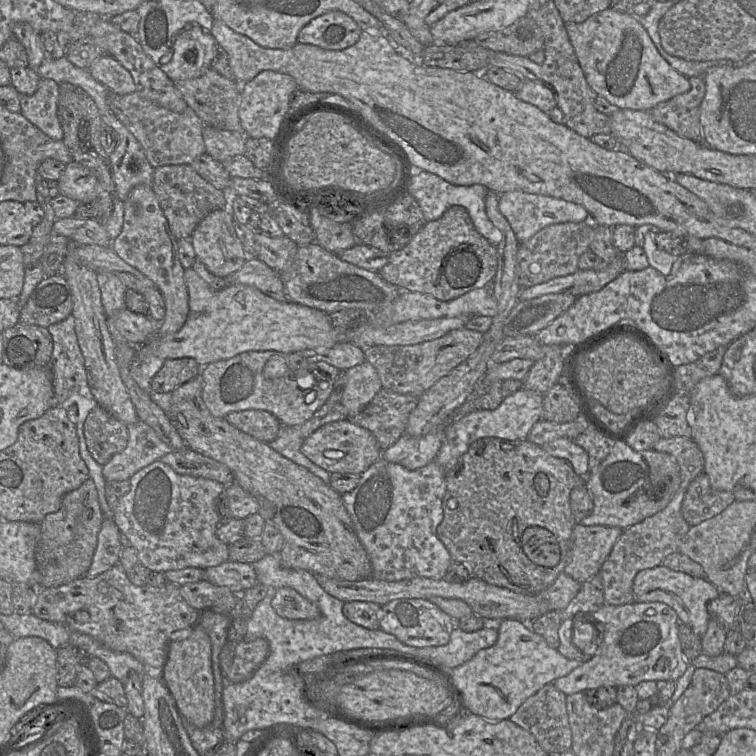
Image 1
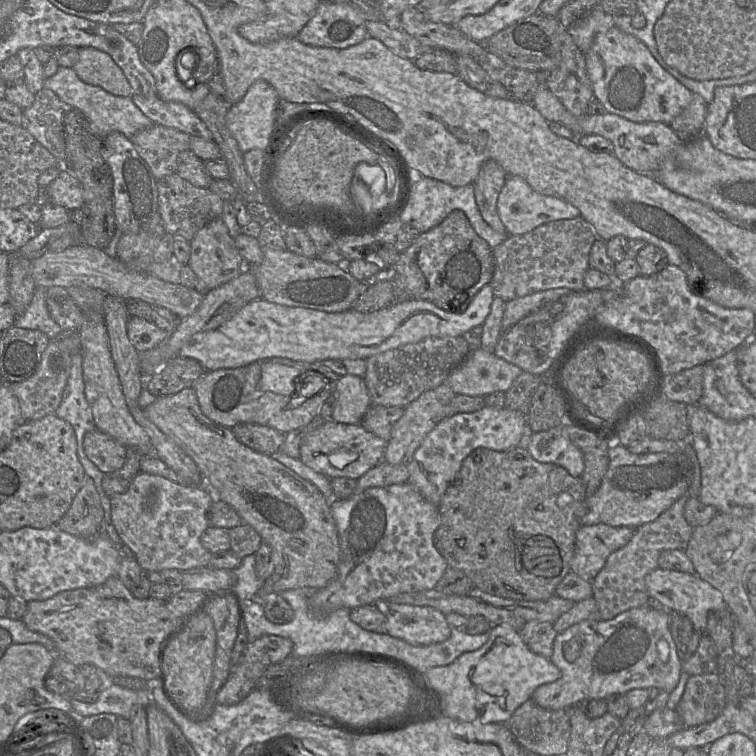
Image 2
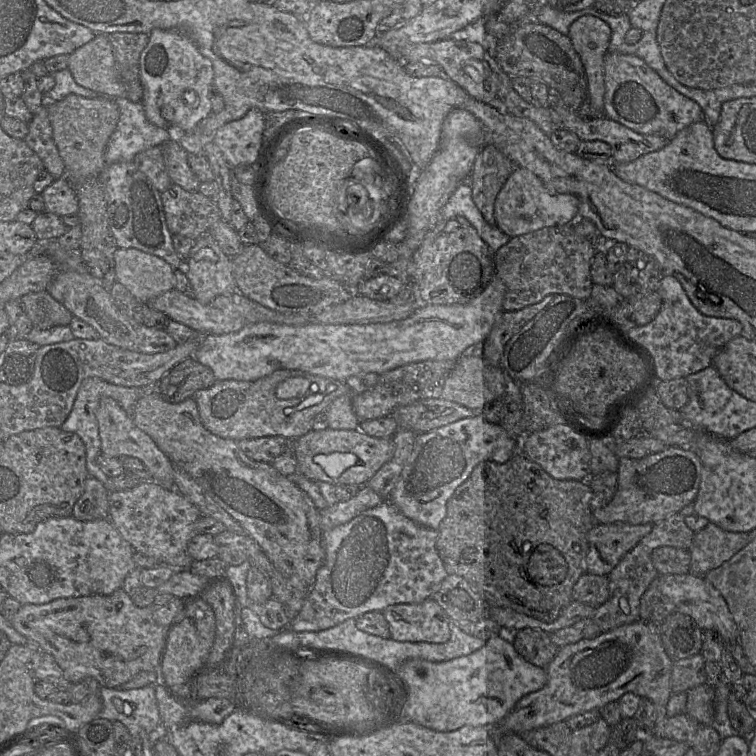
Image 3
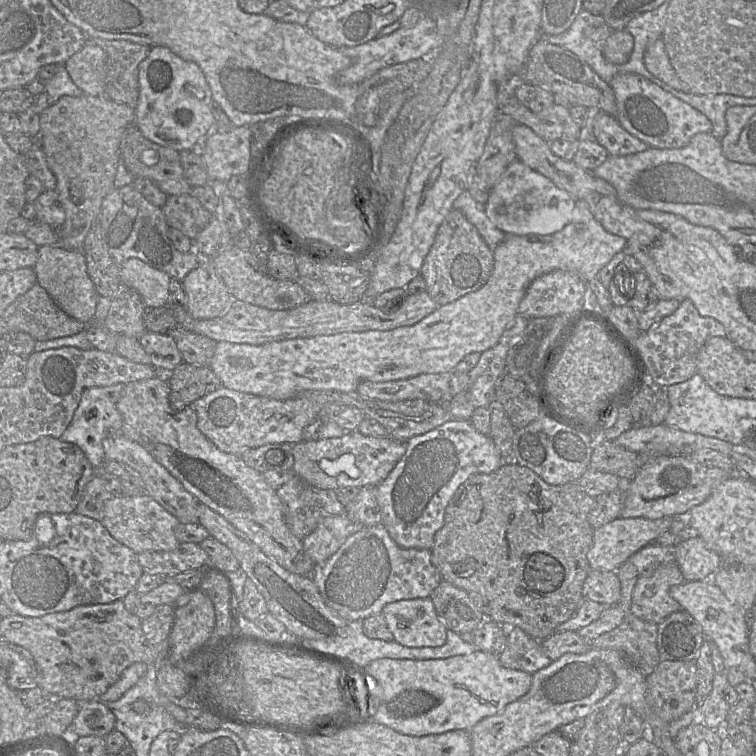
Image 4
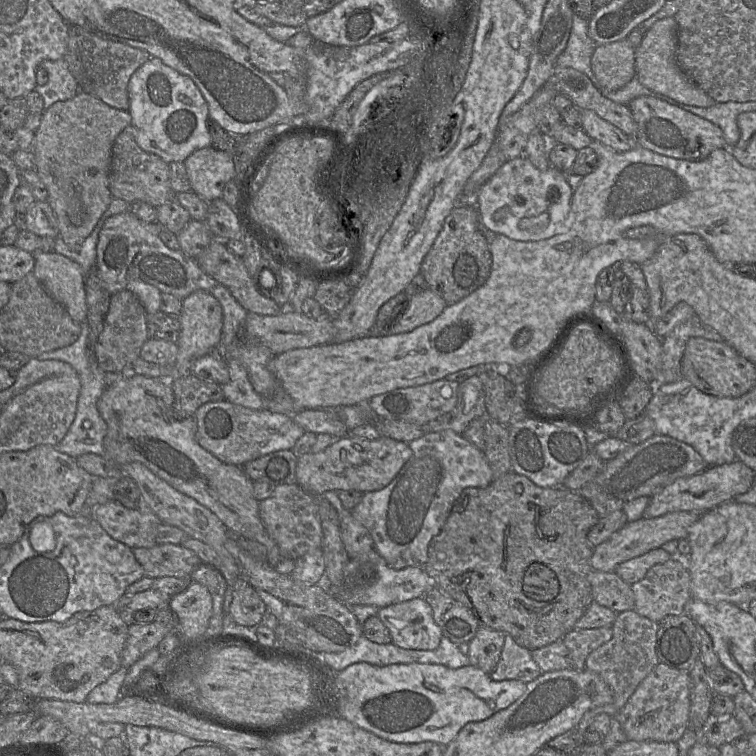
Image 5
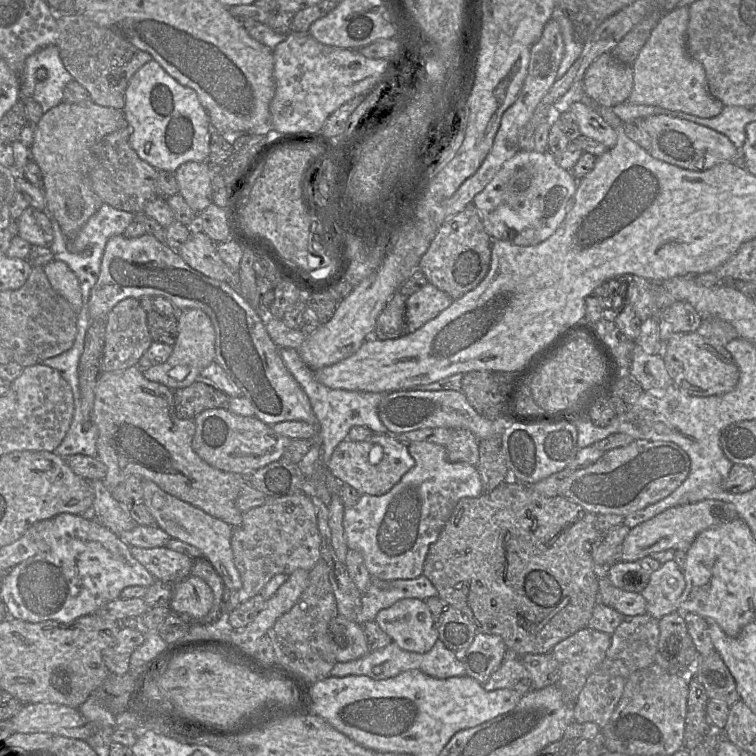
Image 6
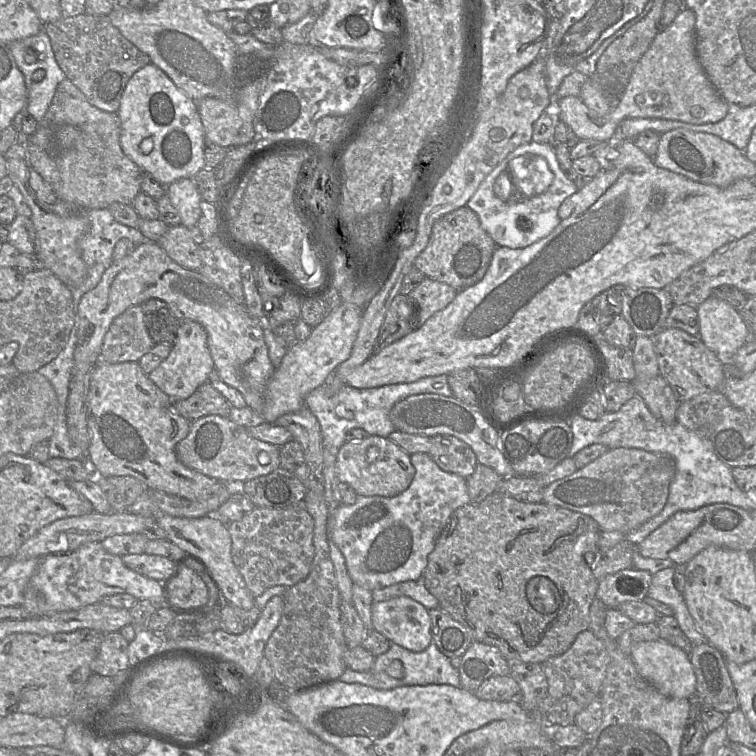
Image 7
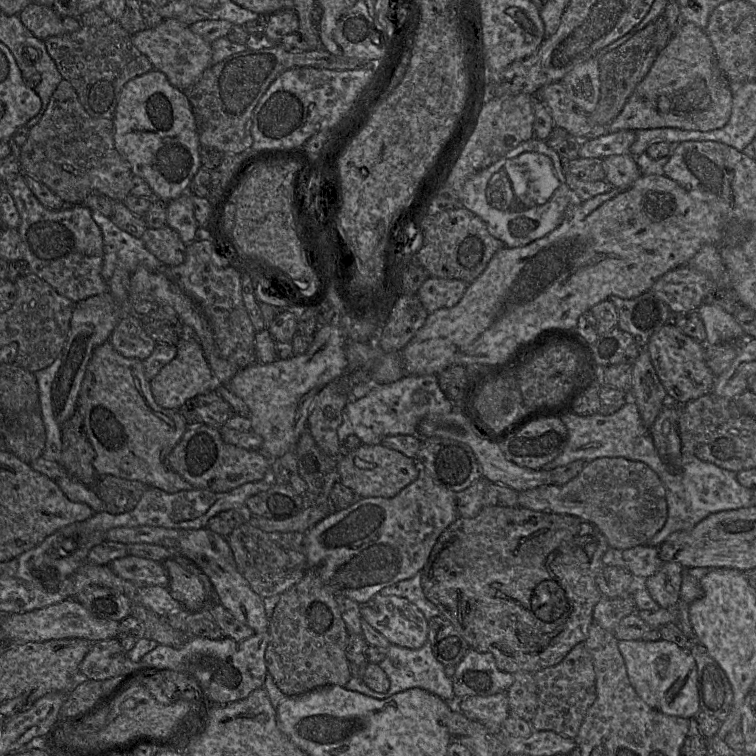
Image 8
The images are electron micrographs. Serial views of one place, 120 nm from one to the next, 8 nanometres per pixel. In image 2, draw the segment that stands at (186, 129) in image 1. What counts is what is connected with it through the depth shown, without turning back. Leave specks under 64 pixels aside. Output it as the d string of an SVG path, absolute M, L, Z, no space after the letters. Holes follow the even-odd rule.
M153 124L148 129L138 132L131 138L139 156L148 164L156 180L176 173L178 154L189 149L191 136L179 130Z

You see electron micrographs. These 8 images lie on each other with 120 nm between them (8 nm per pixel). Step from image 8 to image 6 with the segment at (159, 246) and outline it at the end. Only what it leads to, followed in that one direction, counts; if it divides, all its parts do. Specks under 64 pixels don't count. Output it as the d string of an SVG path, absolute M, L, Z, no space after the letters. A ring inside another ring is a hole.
M191 233L177 253L193 269L207 277L226 282L233 289L240 286L239 271L233 272L220 258L217 243L205 233Z

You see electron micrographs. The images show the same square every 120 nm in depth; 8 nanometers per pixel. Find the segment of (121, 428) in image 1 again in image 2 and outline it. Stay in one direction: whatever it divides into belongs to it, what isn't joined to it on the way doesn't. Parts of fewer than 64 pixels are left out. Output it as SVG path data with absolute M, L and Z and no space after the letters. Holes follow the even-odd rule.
M96 428L85 434L84 451L88 459L107 475L123 467L127 447Z

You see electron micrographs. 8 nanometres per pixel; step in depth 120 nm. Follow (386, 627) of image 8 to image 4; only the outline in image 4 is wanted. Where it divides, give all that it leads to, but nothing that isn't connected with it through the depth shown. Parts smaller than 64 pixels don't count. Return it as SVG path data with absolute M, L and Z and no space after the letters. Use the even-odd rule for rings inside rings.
M430 597L400 600L386 604L382 609L394 641L411 648L440 647L446 643L447 628L437 615Z

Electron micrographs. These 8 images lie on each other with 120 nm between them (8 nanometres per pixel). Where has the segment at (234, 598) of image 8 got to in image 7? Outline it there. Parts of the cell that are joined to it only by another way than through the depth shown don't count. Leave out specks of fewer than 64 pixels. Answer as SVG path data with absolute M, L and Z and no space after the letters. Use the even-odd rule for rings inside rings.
M163 513L156 519L158 525L164 529L167 538L184 552L193 554L202 560L212 576L227 603L249 610L255 604L255 597L248 590L243 576L232 559L232 539L228 527L214 515L201 518L180 518Z

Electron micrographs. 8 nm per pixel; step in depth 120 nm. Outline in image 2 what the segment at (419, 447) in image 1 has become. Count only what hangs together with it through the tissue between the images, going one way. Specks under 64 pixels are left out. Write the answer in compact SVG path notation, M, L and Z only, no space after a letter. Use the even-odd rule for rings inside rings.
M381 461L357 480L354 493L360 493L371 487L386 487L408 481L409 470L407 464L389 464Z

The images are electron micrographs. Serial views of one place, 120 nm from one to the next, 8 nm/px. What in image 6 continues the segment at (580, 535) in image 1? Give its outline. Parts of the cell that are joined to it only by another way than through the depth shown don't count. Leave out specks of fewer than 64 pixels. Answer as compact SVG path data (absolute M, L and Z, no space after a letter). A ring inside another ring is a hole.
M703 500L675 506L630 529L623 541L620 561L638 561L652 553L665 550L687 551L696 536L716 525L738 518L733 504L720 500Z

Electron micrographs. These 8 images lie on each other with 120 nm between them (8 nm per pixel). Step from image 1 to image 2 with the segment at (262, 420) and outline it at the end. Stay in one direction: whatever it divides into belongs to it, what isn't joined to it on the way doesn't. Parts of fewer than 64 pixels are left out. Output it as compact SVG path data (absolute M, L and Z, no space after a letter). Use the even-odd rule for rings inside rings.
M239 423L231 429L242 444L271 456L281 449L286 434L275 428L254 423Z

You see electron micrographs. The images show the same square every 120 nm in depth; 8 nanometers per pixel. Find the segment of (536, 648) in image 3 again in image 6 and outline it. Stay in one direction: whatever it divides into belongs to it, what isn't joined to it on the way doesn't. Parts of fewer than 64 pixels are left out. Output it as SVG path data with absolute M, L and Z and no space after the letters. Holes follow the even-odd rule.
M506 648L506 656L502 664L483 684L483 688L486 691L510 689L521 696L532 690L531 677L521 661L521 656Z

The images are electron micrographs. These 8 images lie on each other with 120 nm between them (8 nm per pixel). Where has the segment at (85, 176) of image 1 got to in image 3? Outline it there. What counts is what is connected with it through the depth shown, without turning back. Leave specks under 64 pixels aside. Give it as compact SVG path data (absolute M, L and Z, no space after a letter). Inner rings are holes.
M66 176L54 180L41 194L45 211L59 217L78 214L77 195Z

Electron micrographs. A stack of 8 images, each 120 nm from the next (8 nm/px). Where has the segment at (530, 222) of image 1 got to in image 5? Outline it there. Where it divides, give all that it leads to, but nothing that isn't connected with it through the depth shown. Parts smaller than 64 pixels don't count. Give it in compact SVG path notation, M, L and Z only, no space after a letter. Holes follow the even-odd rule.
M522 155L505 162L469 203L462 204L476 205L481 225L486 230L507 236L512 240L531 242L546 240L569 230L573 217L571 211L573 192L574 179L568 177L567 173L554 166L544 171L539 170Z

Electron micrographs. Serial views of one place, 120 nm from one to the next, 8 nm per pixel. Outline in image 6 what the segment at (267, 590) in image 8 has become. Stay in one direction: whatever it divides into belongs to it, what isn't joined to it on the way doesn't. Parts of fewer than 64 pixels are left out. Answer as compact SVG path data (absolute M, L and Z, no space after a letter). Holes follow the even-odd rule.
M303 492L281 497L268 497L263 505L243 513L242 522L237 527L233 527L231 537L233 560L240 573L242 587L230 592L229 601L225 604L223 613L230 613L240 604L259 594L276 574L290 575L297 569L310 571L321 558L320 546L321 536L318 530L316 509L311 498Z

